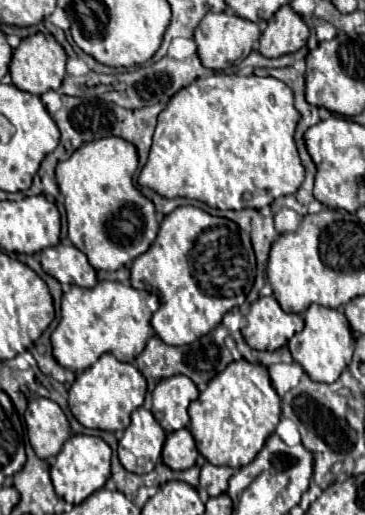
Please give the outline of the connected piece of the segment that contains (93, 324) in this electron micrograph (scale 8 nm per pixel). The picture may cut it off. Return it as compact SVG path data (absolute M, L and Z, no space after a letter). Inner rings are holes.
M102 280L94 288L70 286L62 296L62 312L56 330L50 336L52 356L72 372L90 368L104 352L114 354L120 362L134 362L152 334L150 318L159 308L158 297L145 290L136 290L120 282Z

